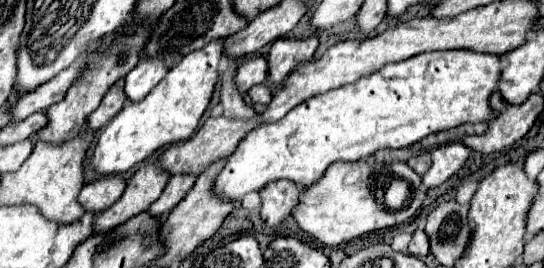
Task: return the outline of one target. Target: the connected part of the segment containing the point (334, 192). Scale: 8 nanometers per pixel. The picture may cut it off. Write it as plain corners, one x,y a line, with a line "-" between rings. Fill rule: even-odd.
360,160
360,162
336,162
324,172
324,176
318,182
308,186
300,194
298,206
292,210
292,218
296,220
300,230
308,232
318,242
322,242
326,246
338,246
338,244
350,242
358,236
404,224
414,216
414,212
420,208
422,200
424,200
424,194
420,190
420,176
412,168
408,168
406,164
396,162
392,166
380,168
378,164
368,164
364,160
-
380,174
392,174
394,178
404,176
404,180
410,182
410,186
412,186
410,206
396,210
395,213
392,210
390,212
384,210
382,202
378,200
378,190
372,188
372,180

